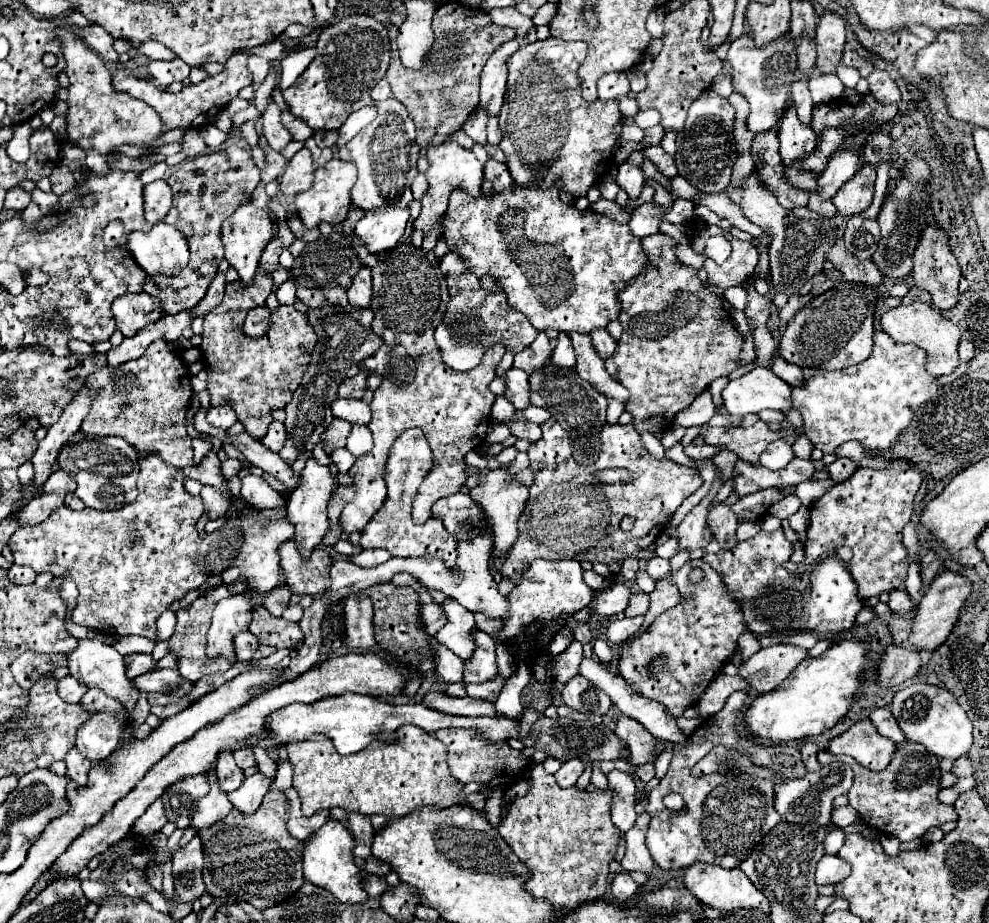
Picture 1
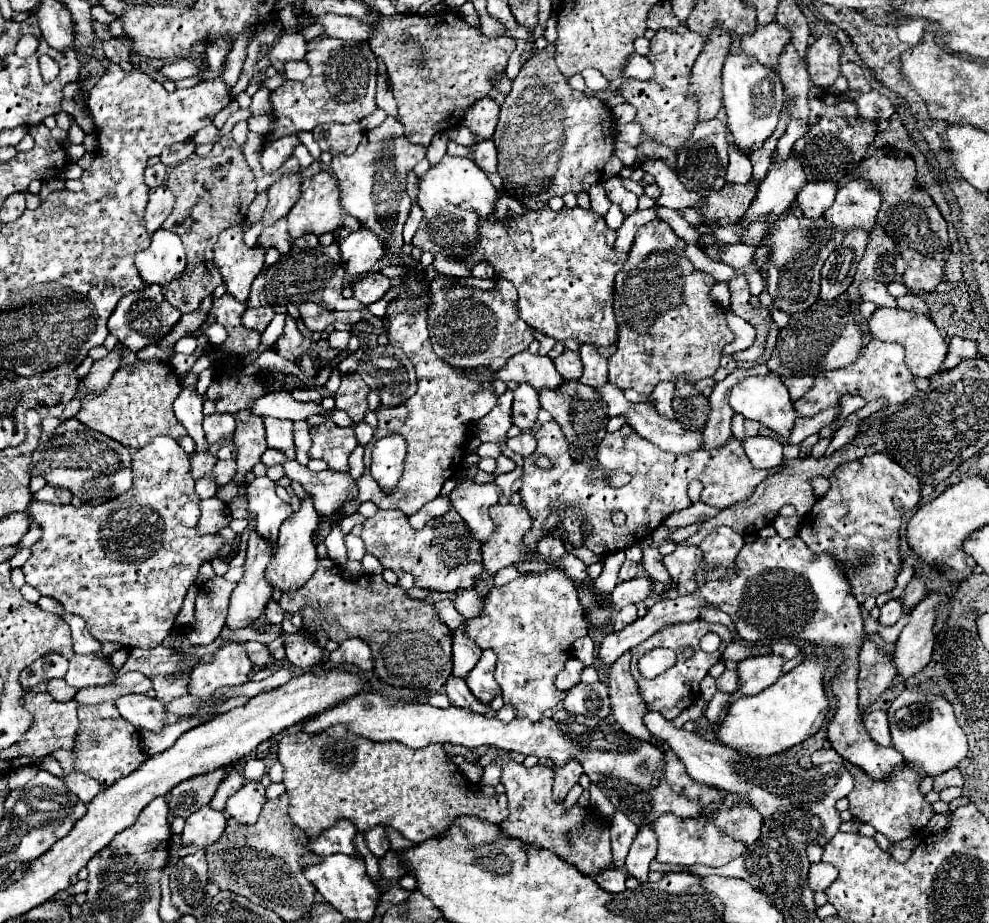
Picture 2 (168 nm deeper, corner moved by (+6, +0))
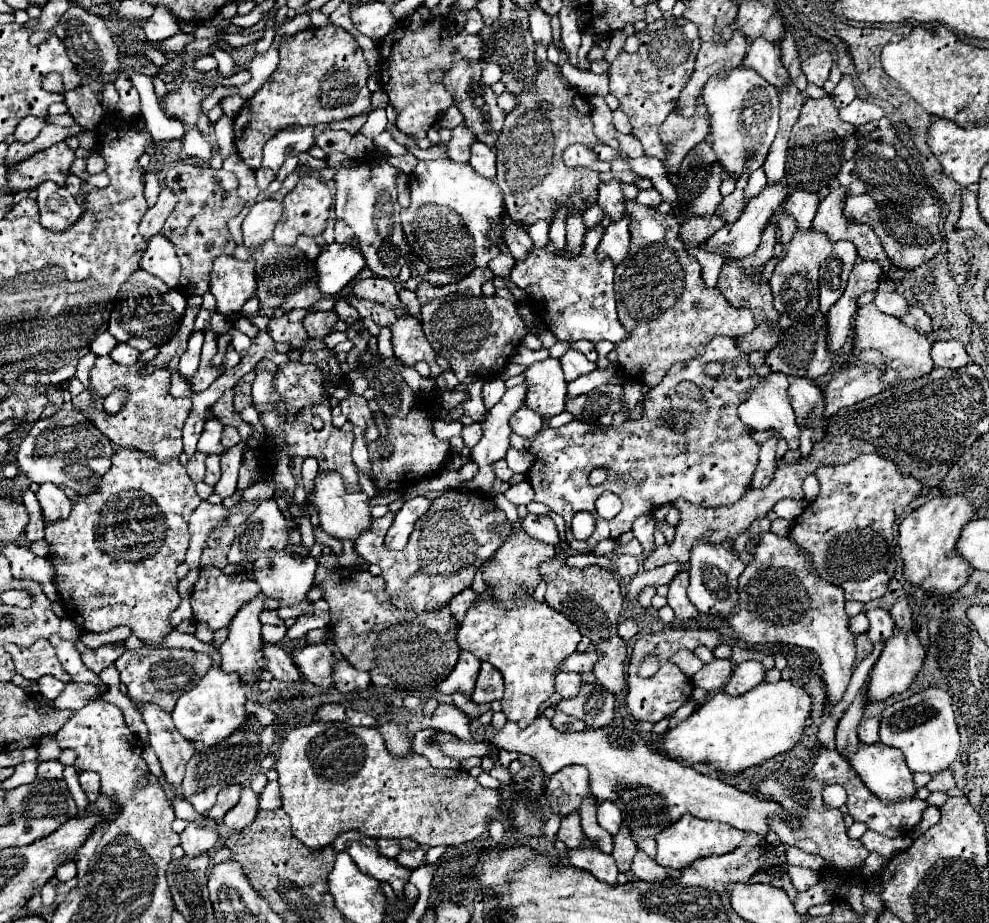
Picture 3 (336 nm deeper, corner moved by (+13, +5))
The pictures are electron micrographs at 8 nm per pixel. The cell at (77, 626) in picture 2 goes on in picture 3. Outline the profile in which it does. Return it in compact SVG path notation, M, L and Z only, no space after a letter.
M76 641L76 647L82 655L86 669L90 669L94 673L100 673L106 667L110 667L112 663L116 663L116 659L126 651L124 643L112 643L112 645L102 645L100 649L88 649L80 641Z

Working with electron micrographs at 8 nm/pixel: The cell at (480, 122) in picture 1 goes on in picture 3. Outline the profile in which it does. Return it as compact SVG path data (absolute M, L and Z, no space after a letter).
M480 141L472 143L470 165L486 179L494 179L496 177L496 153L488 145L484 145Z

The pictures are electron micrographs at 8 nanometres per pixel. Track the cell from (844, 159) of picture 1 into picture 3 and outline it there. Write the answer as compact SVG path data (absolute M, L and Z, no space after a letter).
M794 191L794 193L790 193L788 201L784 203L784 211L794 217L798 229L810 229L812 219L818 211L818 203L820 203L820 199L816 193Z

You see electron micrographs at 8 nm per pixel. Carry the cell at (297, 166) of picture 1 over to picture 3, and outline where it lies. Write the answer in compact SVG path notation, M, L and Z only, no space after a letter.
M264 199L264 201L256 203L242 223L244 247L252 249L252 247L258 247L264 241L268 241L272 237L276 223L282 217L282 211L284 211L284 205L274 199Z

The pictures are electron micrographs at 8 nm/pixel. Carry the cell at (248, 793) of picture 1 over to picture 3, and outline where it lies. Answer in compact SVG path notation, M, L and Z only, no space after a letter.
M244 787L238 805L228 811L222 823L232 831L242 831L256 819L256 813L258 813L258 797L250 787Z

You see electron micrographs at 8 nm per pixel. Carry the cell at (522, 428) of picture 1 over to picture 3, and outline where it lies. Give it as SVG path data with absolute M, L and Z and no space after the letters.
M514 447L508 449L506 453L506 461L508 461L508 467L514 471L514 473L526 473L530 467L532 467L532 461L534 461L534 455L530 451L516 451Z

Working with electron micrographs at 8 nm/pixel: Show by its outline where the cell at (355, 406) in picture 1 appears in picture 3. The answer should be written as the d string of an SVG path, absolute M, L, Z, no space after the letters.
M354 427L354 435L356 435L356 441L354 441L354 449L352 449L352 461L360 473L364 473L366 477L372 477L372 469L370 469L372 461L368 457L368 447L364 443L364 431Z

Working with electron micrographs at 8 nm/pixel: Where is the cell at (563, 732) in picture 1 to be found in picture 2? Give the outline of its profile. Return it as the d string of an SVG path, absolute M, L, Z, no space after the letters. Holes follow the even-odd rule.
M361 692L343 700L341 704L325 710L319 716L313 716L301 724L303 732L321 734L335 724L345 724L347 732L373 740L373 742L399 742L409 748L423 748L431 742L451 742L465 748L479 748L479 746L497 746L501 750L513 750L523 756L537 756L537 758L551 758L555 766L563 766L571 758L579 760L583 770L587 772L589 780L595 782L603 794L613 802L615 808L621 808L637 826L651 826L657 816L665 812L673 812L675 816L695 818L699 816L701 808L697 802L687 800L671 790L671 786L663 778L663 752L649 742L639 742L625 734L613 718L601 720L595 728L569 722L559 724L551 718L541 718L531 722L527 718L515 718L509 724L503 724L497 718L485 718L481 714L461 710L455 706L449 708L433 708L429 704L419 702L405 702L405 700L391 700L377 692ZM647 764L649 774L639 774L639 766ZM653 770L661 770L659 792L657 786L651 786Z

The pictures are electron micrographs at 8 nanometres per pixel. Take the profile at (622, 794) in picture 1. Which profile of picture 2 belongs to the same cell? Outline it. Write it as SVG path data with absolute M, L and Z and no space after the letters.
M615 810L611 818L611 846L613 846L615 868L623 868L635 834L637 834L637 826L623 814L623 810Z

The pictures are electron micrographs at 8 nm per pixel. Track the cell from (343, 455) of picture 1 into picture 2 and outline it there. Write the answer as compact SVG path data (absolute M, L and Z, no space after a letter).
M265 450L261 462L269 466L283 466L285 476L299 482L311 496L319 516L327 518L329 522L339 520L341 506L355 496L355 480L349 472L337 472L327 469L325 472L311 472L307 466L301 466L295 460L289 460L279 450Z

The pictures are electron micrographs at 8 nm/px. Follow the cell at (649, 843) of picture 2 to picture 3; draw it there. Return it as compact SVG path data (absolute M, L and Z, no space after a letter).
M638 849L636 857L634 857L634 863L632 863L632 873L634 877L638 877L640 881L664 881L668 877L666 869L660 867L652 857L648 857L642 849Z

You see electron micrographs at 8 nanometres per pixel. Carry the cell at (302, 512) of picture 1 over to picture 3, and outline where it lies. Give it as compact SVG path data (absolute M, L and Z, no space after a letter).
M266 551L254 563L254 581L262 587L262 593L266 597L280 601L280 605L278 605L280 619L288 619L288 617L296 619L300 615L314 613L312 601L308 601L308 591L314 585L316 567L318 567L318 563L314 557L292 557L288 551Z

